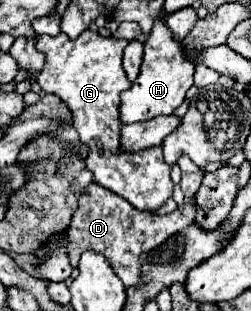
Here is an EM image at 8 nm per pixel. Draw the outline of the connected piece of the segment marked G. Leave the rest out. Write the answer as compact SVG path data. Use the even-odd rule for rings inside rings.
M85 31L77 39L65 37L65 33L59 33L53 39L39 37L37 51L45 55L45 67L37 75L37 83L45 93L57 95L69 107L73 127L79 131L81 143L89 147L85 165L89 171L93 171L95 181L127 199L133 207L141 211L153 211L171 197L171 167L163 161L161 147L139 153L121 151L123 123L119 119L119 95L131 85L121 67L121 55L125 47L125 39L101 37L93 31ZM95 141L101 143L101 151Z

